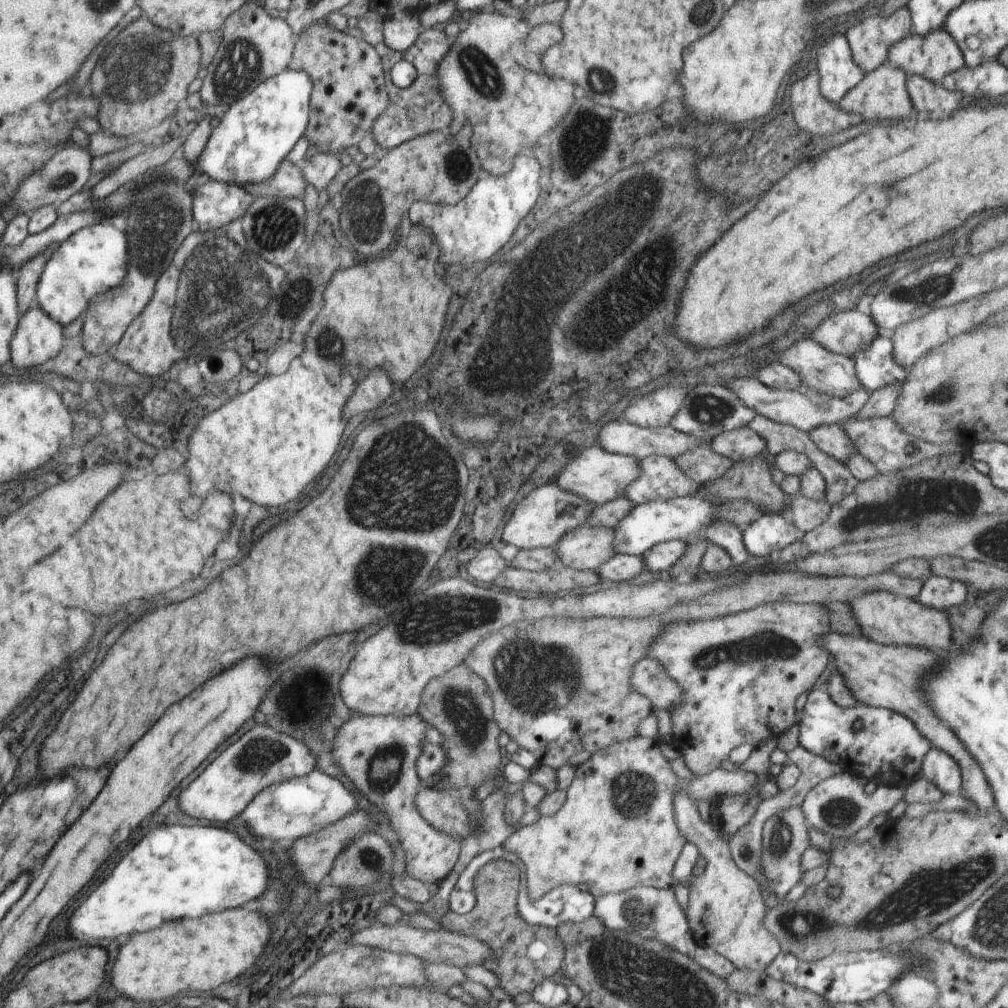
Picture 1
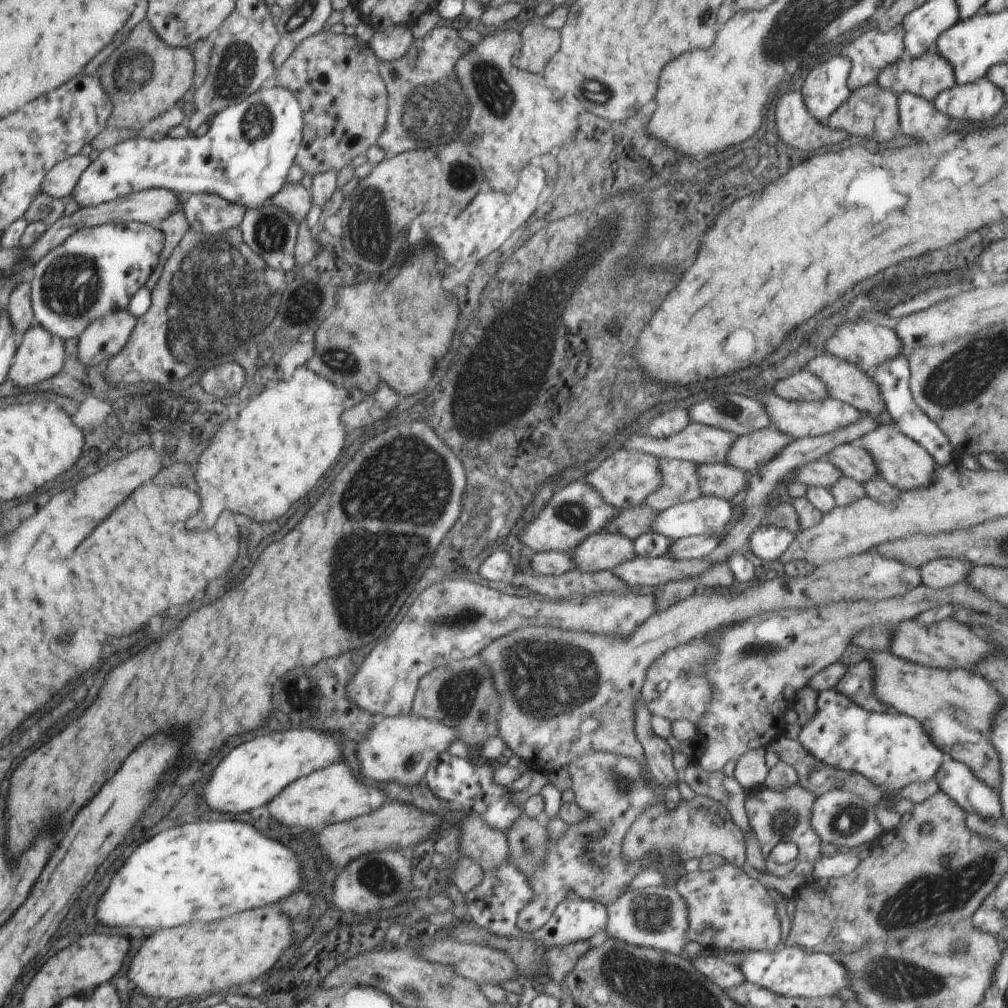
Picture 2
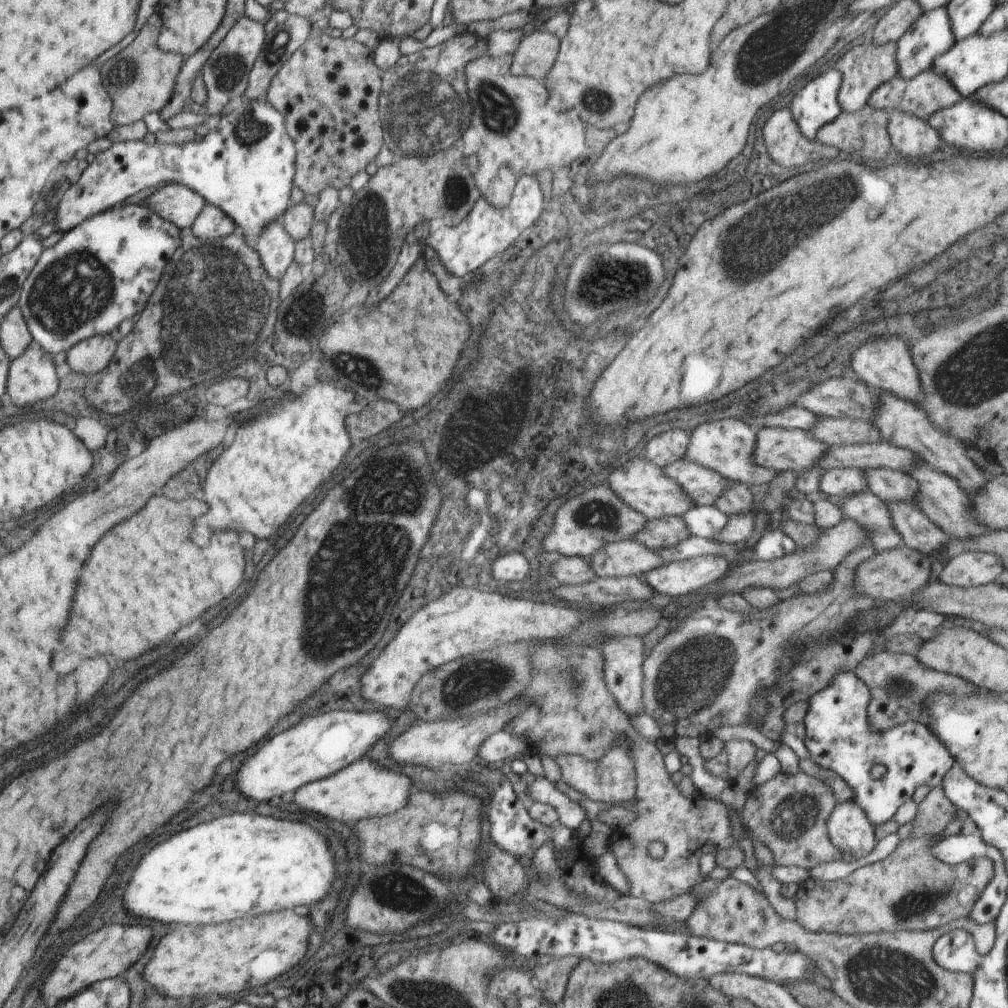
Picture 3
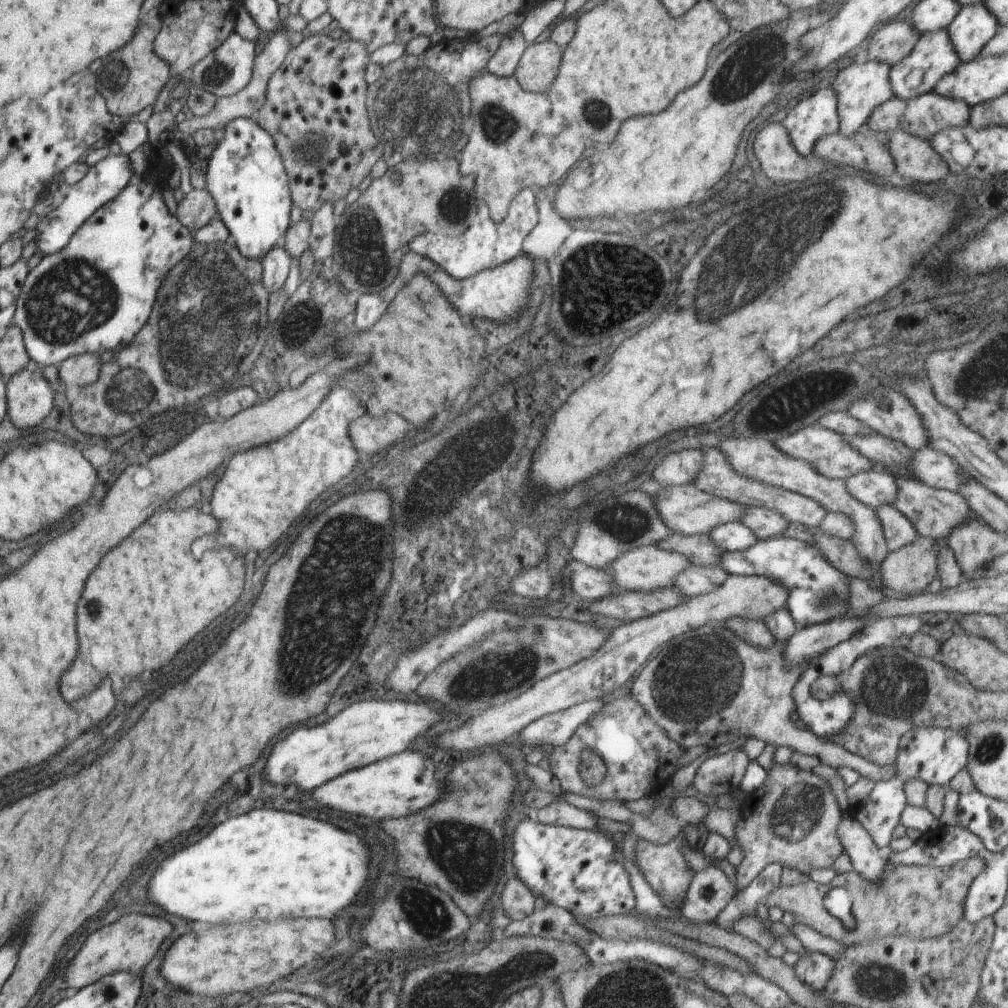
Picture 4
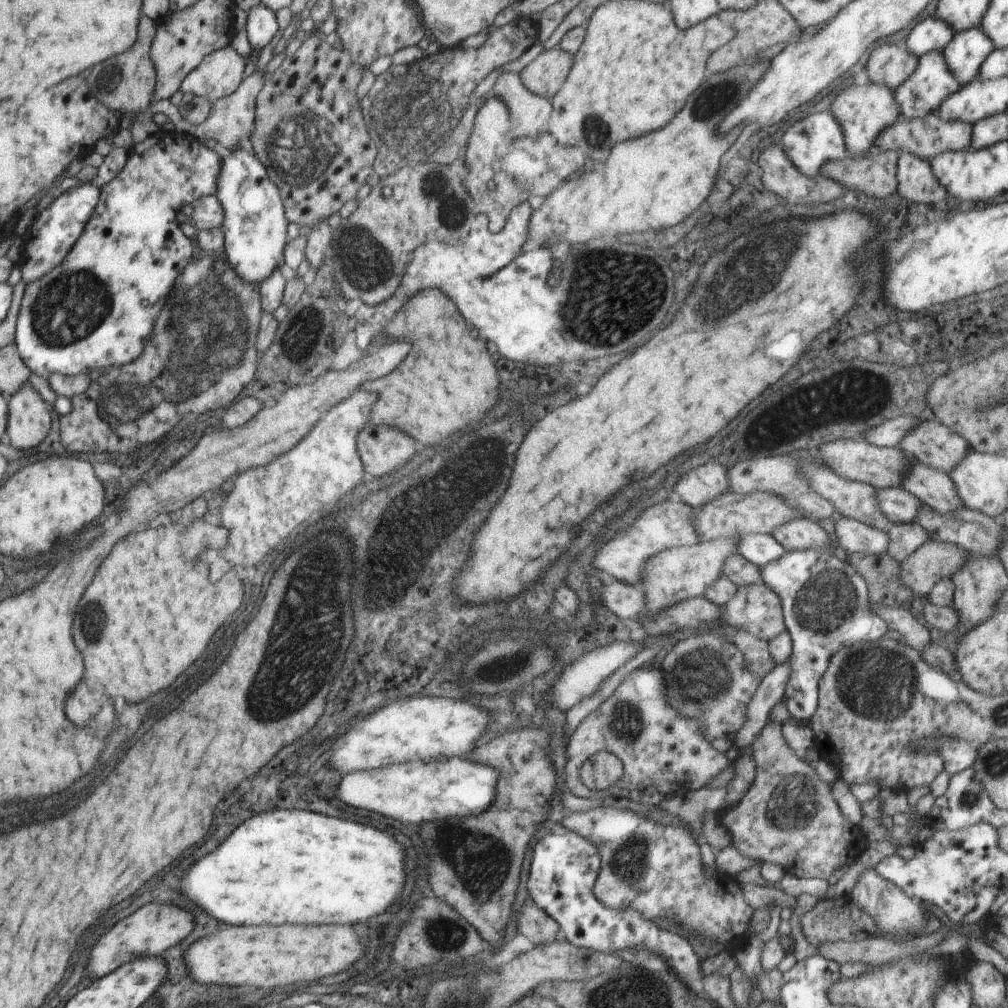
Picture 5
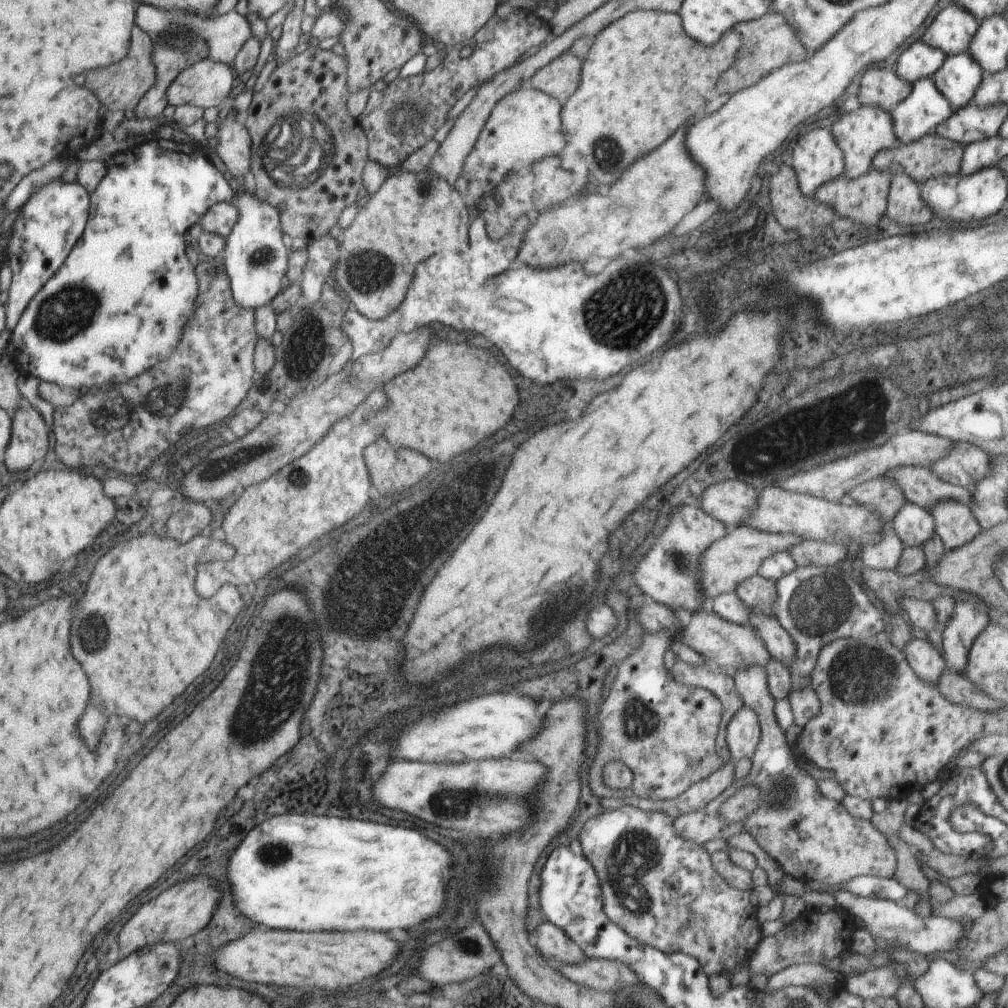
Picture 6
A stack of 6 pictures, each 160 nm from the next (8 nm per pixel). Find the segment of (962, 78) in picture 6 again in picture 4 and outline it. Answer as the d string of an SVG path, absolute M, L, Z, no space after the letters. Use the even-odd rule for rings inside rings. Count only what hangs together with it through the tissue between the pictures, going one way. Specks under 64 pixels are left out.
M982 2L961 7L946 31L960 62L966 63L980 54L999 27L996 17Z

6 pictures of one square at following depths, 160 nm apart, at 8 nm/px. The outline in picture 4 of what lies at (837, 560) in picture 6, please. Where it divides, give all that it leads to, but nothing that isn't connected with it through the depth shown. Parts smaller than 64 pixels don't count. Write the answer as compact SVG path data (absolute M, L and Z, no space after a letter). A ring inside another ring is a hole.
M764 507L747 508L739 522L750 528L759 540L766 540L778 535L787 536L793 529L793 524L787 518Z

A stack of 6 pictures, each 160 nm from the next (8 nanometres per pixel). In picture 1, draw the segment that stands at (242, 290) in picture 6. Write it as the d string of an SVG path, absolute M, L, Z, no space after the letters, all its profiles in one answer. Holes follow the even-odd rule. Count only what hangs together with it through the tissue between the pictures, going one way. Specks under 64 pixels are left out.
M286 69L281 73L278 73L276 76L268 78L268 80L263 80L256 88L253 88L249 93L244 94L241 99L238 101L232 101L228 103L228 110L224 113L224 115L220 119L220 123L218 126L212 129L208 142L202 150L202 154L200 154L200 158L191 164L191 167L194 171L198 170L202 174L206 174L210 181L220 181L223 183L228 183L231 185L243 186L247 184L257 185L263 182L266 182L269 178L274 176L274 173L278 170L280 163L286 160L286 155L292 148L294 148L294 144L300 140L300 137L305 134L305 130L307 129L309 123L309 102L310 95L313 91L313 80L302 70L292 70Z

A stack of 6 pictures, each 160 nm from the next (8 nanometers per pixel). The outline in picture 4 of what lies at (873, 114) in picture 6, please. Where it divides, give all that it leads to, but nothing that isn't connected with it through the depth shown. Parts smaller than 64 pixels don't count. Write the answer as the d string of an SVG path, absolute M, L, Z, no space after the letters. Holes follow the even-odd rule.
M878 61L853 64L842 70L833 81L833 90L837 94L837 115L839 132L842 137L855 135L869 120L873 110L895 96L890 82L891 66Z

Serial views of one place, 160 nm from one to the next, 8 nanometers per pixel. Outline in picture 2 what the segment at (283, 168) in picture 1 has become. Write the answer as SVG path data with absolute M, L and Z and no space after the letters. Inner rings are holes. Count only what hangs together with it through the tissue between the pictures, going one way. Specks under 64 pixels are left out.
M286 182L283 189L271 200L274 205L291 215L298 224L306 219L313 205L310 191L300 182L296 184Z

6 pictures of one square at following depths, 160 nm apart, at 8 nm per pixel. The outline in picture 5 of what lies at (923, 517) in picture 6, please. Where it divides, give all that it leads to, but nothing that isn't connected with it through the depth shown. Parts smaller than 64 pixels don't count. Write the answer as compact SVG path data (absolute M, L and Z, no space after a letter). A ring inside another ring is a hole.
M902 487L876 490L882 514L893 524L907 525L916 523L919 518L919 510L923 505L917 496L910 494Z

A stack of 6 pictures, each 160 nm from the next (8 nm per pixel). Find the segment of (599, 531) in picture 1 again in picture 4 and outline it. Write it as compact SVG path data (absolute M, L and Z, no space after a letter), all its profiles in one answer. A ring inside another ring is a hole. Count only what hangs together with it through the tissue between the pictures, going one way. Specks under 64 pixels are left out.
M648 545L630 549L611 563L606 571L611 572L615 583L622 590L663 593L667 588L674 588L677 576L692 564L679 552L664 550L658 545Z

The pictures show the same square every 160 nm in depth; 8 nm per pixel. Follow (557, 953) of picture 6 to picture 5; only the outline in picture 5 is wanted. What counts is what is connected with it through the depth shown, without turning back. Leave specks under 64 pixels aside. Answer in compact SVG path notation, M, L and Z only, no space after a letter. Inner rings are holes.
M528 902L519 914L518 926L518 932L535 946L553 943L561 937L559 924L532 902Z

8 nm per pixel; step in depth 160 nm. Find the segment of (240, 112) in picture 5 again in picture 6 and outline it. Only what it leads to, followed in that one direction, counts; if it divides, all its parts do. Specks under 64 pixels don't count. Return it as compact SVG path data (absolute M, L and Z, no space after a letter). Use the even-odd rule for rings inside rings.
M228 115L220 123L220 128L216 137L219 142L216 145L218 156L224 162L228 173L232 176L233 180L249 179L251 155L252 155L252 140L248 134L248 128L244 124L237 121L238 115Z

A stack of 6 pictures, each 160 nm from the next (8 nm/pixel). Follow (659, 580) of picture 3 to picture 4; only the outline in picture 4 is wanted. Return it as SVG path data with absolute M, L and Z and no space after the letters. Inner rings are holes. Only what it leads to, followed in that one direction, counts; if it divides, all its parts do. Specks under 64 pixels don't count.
M692 564L677 576L674 588L678 589L684 597L690 599L708 594L721 587L729 575L728 572L720 567Z

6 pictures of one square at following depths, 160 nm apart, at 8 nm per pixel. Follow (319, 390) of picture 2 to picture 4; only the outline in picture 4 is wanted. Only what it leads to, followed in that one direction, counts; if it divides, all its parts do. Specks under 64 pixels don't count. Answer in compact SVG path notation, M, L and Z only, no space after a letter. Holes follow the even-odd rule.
M334 386L319 404L319 407L290 434L269 445L262 445L249 451L235 454L226 468L222 479L217 482L212 494L213 516L220 522L228 522L232 528L242 530L248 540L254 542L254 552L270 548L290 524L330 486L348 476L358 464L358 452L349 435L353 420L367 412L364 398L356 398L352 391L342 386Z

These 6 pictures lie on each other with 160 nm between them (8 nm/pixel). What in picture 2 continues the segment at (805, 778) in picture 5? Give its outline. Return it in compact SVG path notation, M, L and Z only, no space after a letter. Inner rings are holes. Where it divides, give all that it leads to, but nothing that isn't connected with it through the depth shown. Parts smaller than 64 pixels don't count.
M796 783L793 787L782 792L769 789L766 786L753 788L749 793L749 798L745 799L745 811L750 826L752 826L751 830L754 832L758 846L765 858L768 858L770 851L780 840L795 842L799 848L798 856L786 864L777 865L766 859L766 868L770 874L784 877L801 862L814 863L823 858L820 849L823 846L822 840L811 825L813 804L816 796L818 795L800 786L800 783Z

